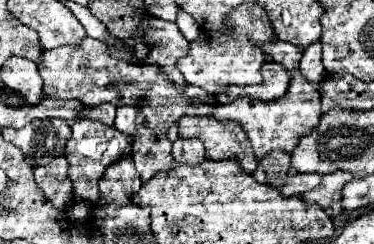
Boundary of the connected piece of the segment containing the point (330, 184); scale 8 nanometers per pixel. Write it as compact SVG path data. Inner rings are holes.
M334 172L334 174L326 174L322 176L318 188L310 190L310 192L304 192L300 198L304 202L310 202L310 204L318 204L320 208L330 208L332 204L340 202L340 196L342 196L342 186L346 182L350 182L354 176L350 176L350 172Z

